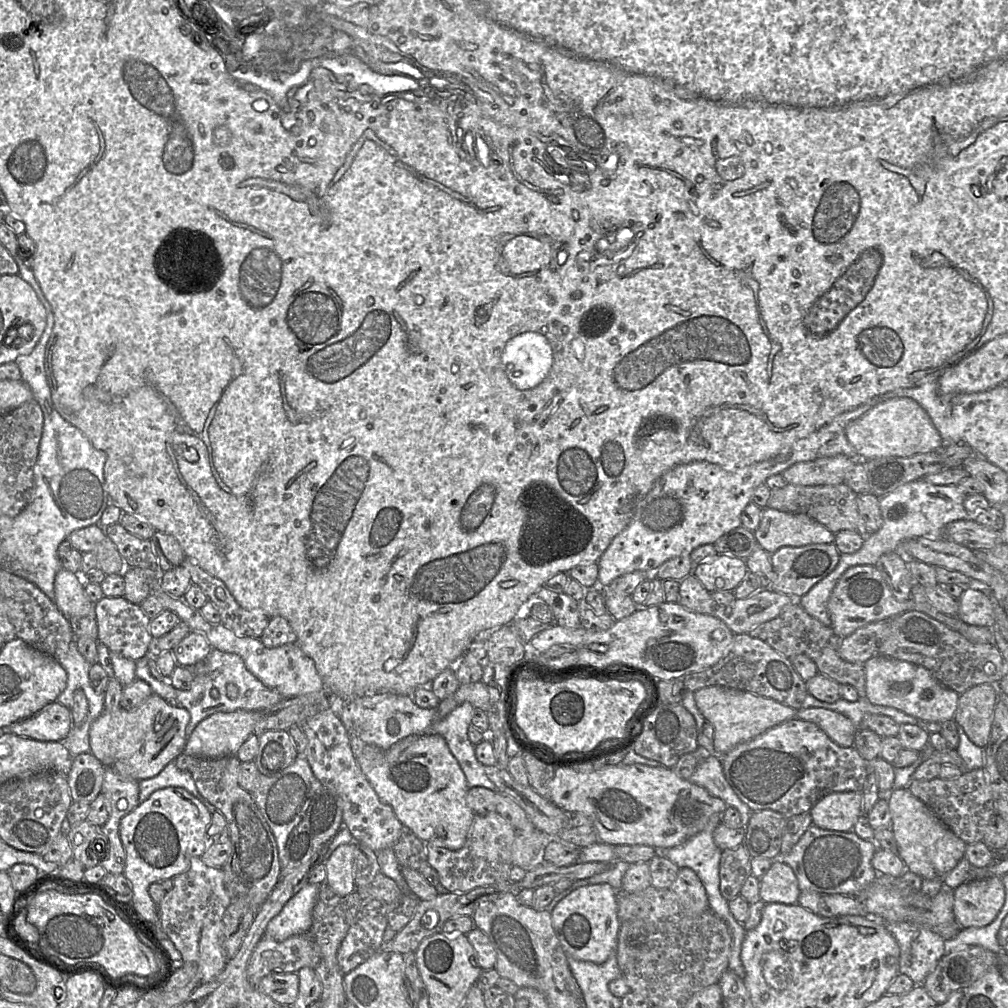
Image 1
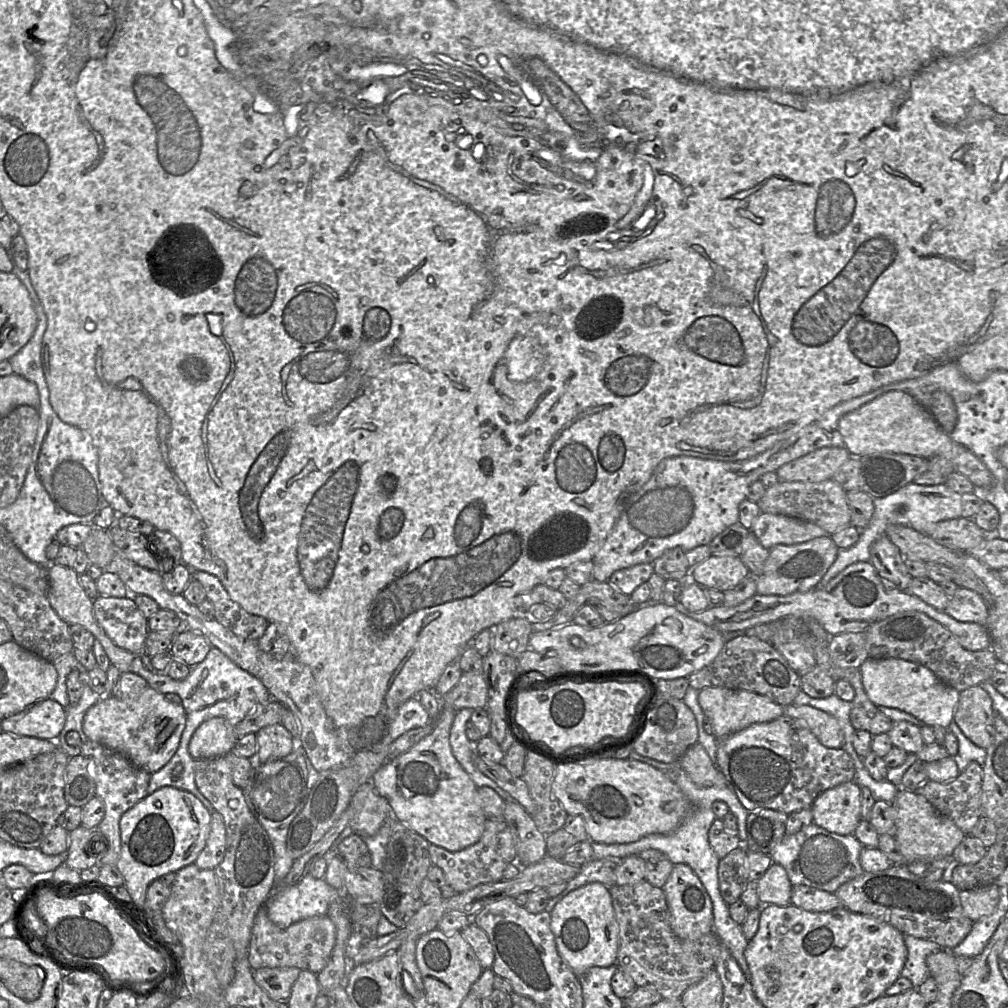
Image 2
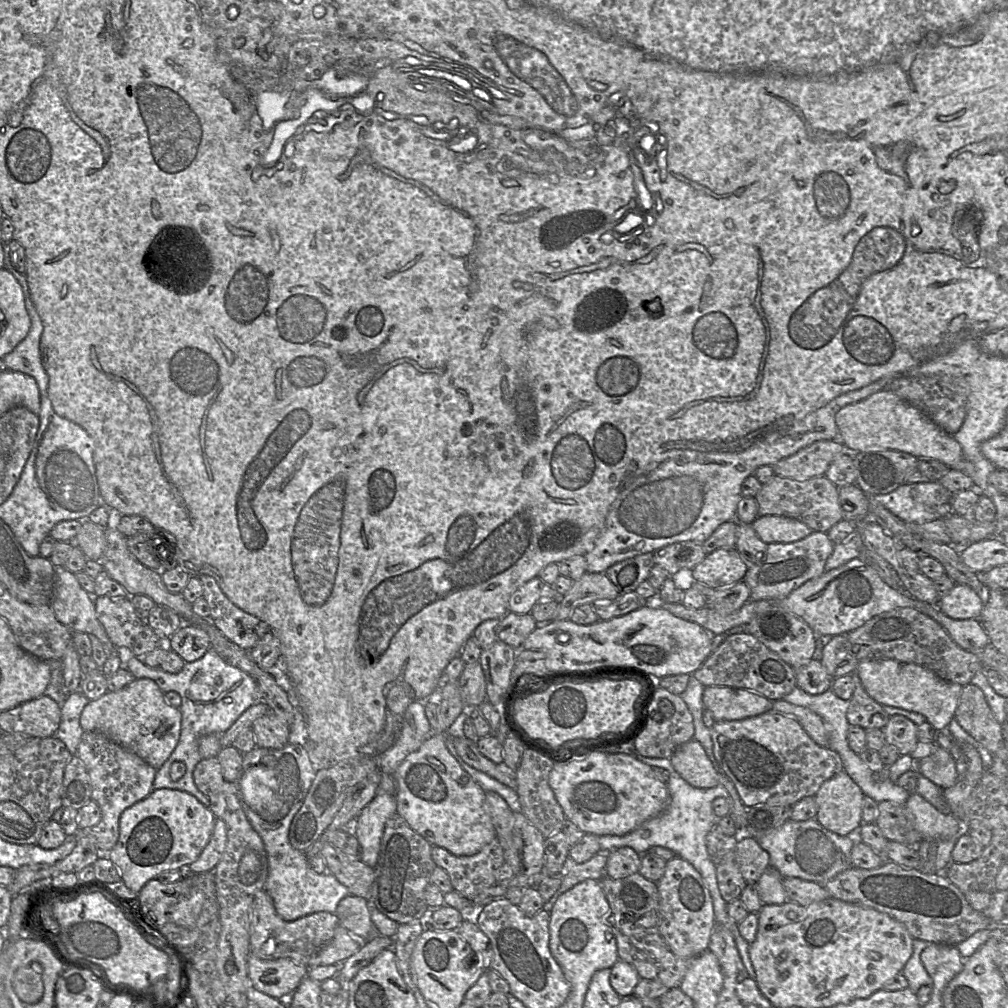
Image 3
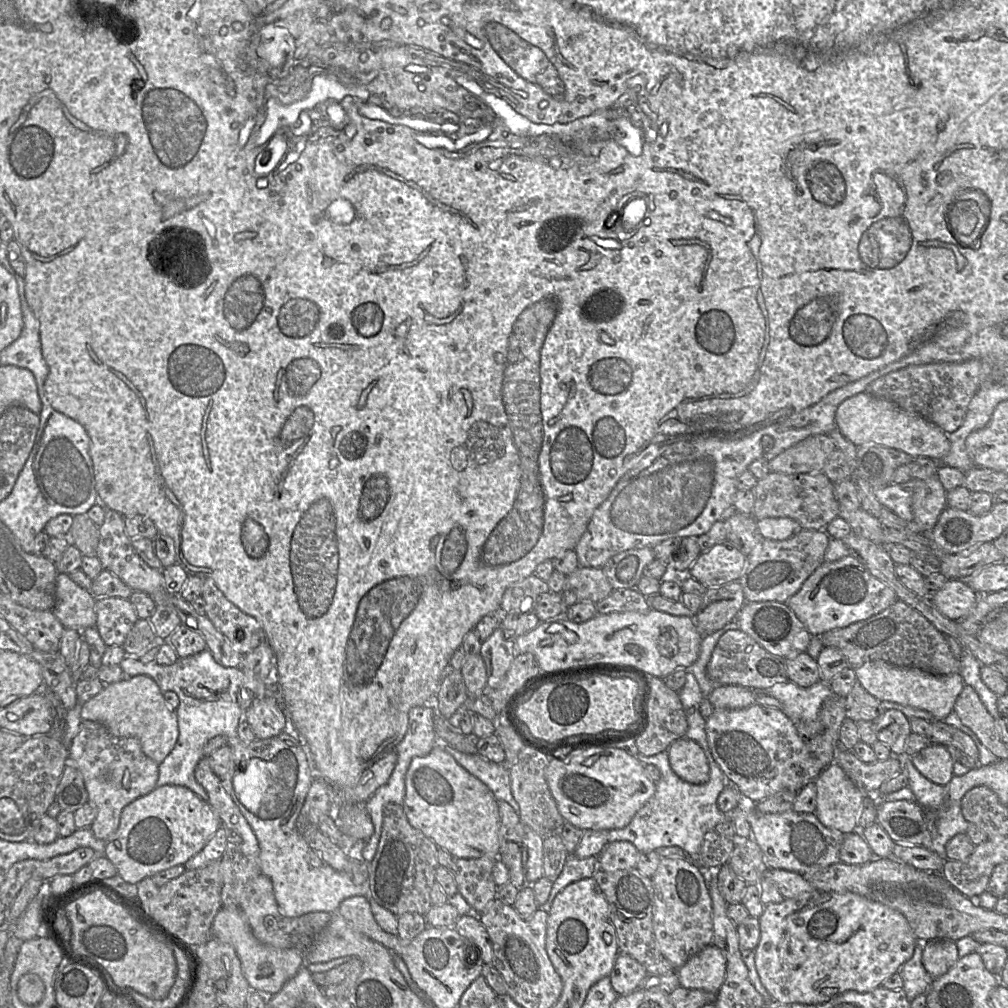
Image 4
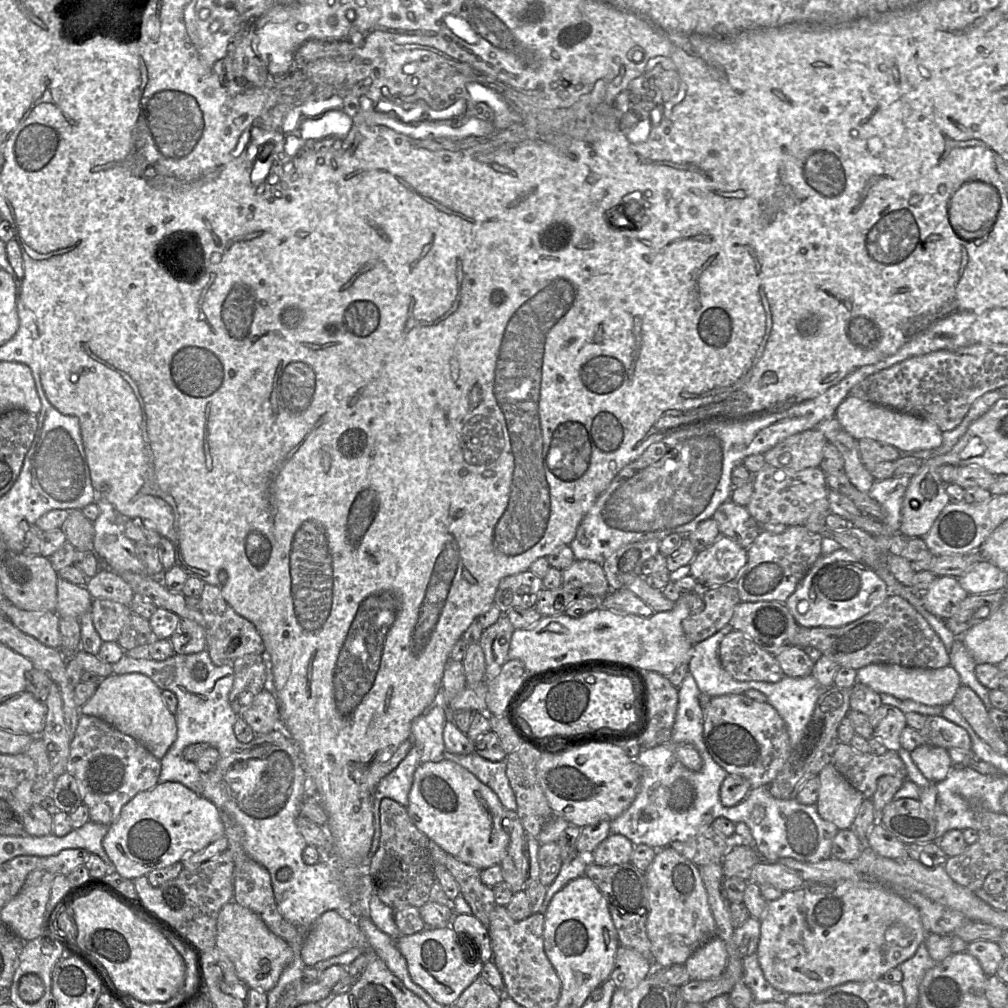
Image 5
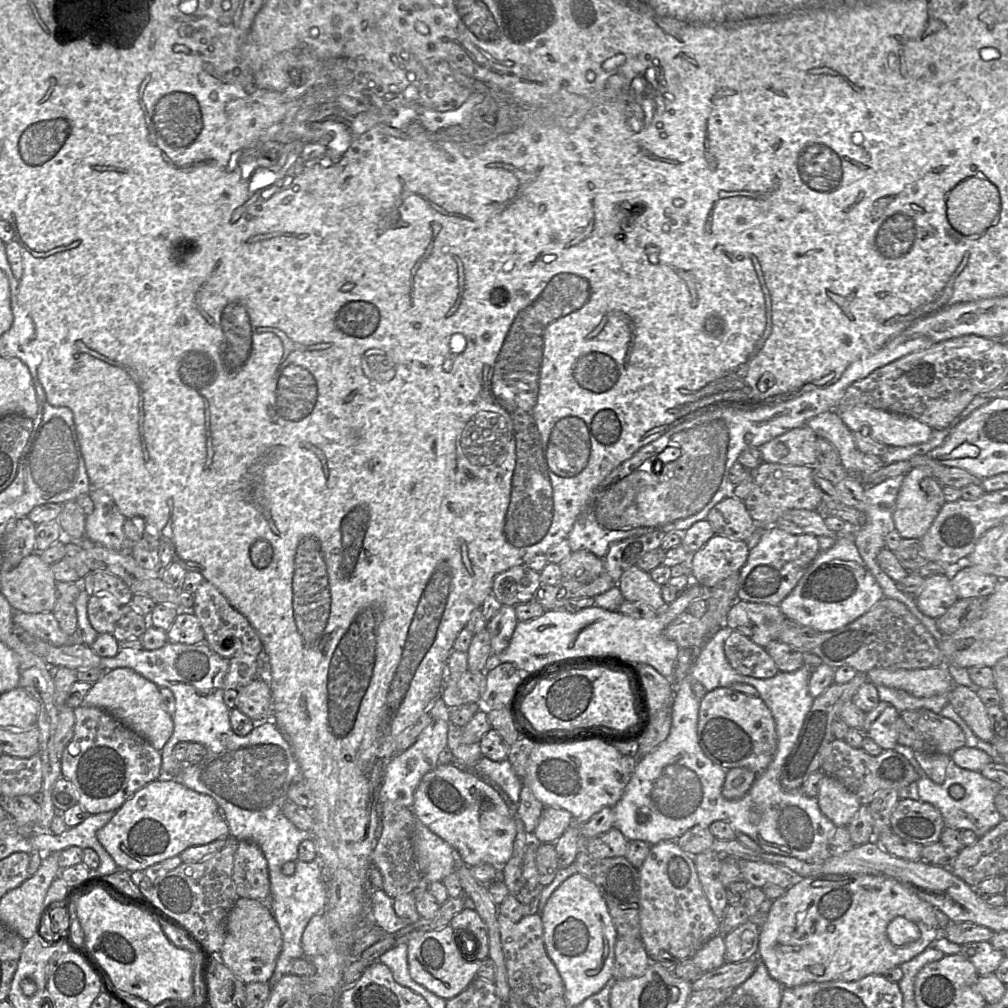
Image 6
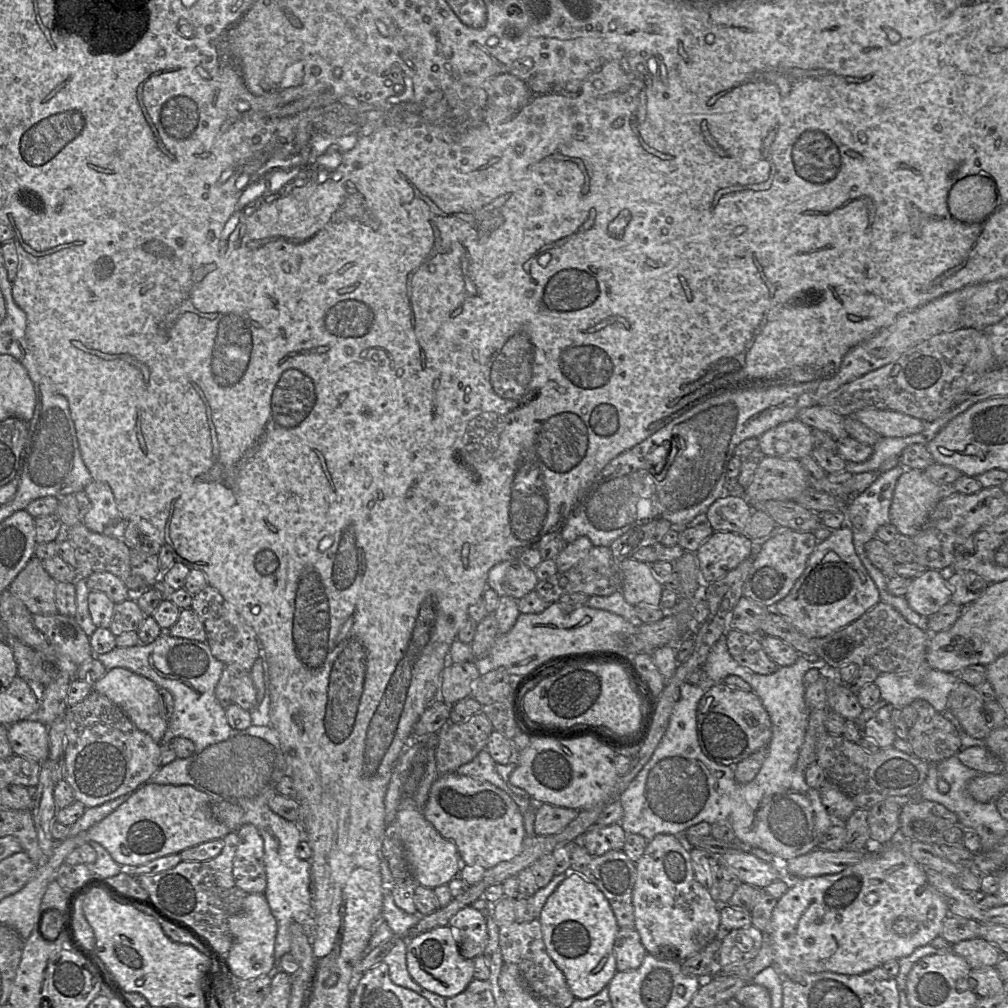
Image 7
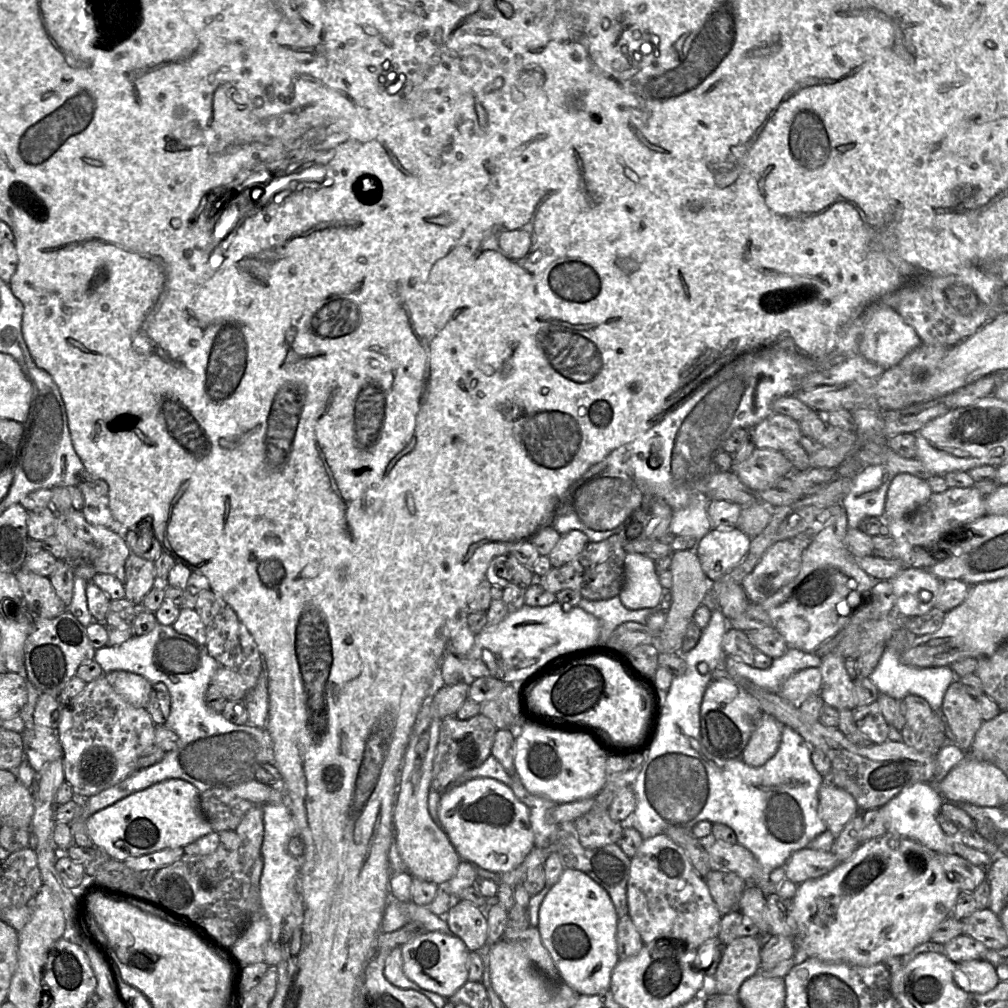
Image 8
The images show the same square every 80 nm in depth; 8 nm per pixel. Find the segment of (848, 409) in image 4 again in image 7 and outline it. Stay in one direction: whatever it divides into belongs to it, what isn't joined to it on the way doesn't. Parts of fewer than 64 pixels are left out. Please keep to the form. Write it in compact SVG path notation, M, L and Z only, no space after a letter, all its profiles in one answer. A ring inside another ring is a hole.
M862 409L849 417L863 423L880 437L906 437L920 433L926 426L920 419L894 410Z

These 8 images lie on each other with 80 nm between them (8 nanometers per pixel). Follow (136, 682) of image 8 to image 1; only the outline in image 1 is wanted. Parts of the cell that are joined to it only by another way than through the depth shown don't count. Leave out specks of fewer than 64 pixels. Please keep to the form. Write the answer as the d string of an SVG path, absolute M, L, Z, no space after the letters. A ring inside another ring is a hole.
M152 694L134 710L120 708L116 711L103 711L90 726L89 752L106 768L113 769L127 779L141 781L151 778L183 753L189 721L187 709L181 705L169 705L160 696Z

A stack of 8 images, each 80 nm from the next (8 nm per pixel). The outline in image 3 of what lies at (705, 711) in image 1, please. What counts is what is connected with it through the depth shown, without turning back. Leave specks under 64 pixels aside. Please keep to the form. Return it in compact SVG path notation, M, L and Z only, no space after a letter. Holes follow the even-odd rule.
M705 687L704 709L712 712L715 721L734 721L769 712L773 702L763 695L741 688Z

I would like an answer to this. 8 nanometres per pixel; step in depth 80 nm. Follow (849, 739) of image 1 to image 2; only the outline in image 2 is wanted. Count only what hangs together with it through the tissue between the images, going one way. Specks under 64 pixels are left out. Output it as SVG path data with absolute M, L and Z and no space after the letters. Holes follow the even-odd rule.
M786 705L783 715L804 720L819 742L827 748L842 748L844 734L838 720L832 715L811 706Z

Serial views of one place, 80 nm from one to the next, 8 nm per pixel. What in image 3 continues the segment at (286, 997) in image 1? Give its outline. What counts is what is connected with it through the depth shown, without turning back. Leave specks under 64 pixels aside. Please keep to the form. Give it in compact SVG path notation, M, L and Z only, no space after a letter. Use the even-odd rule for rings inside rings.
M251 953L247 961L248 976L257 990L281 998L294 993L300 982L308 975L308 967L289 958L260 959Z

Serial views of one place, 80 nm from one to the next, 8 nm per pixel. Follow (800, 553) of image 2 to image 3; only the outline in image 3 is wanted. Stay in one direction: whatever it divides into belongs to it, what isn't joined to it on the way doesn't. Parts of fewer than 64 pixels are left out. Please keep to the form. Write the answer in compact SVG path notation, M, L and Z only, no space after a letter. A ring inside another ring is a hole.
M813 531L795 542L767 544L763 561L749 565L743 579L750 589L750 600L778 601L807 581L821 576L825 572L825 564L834 545L827 533L818 531Z

